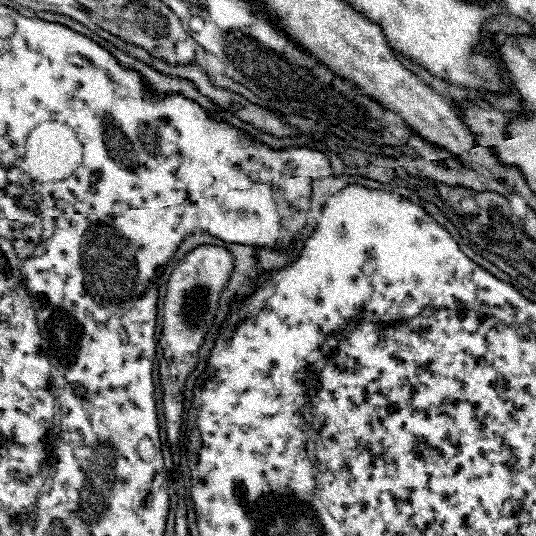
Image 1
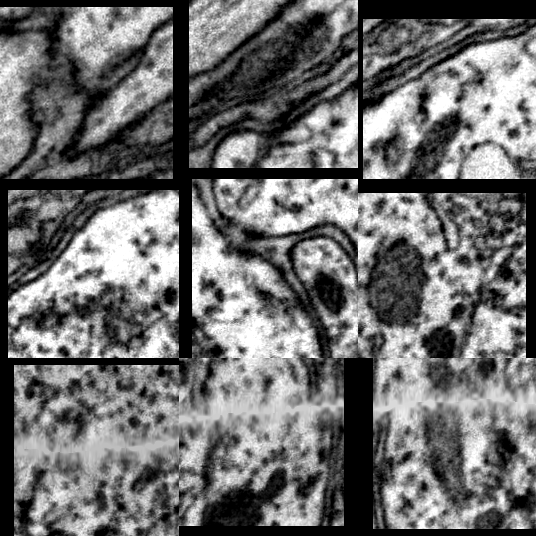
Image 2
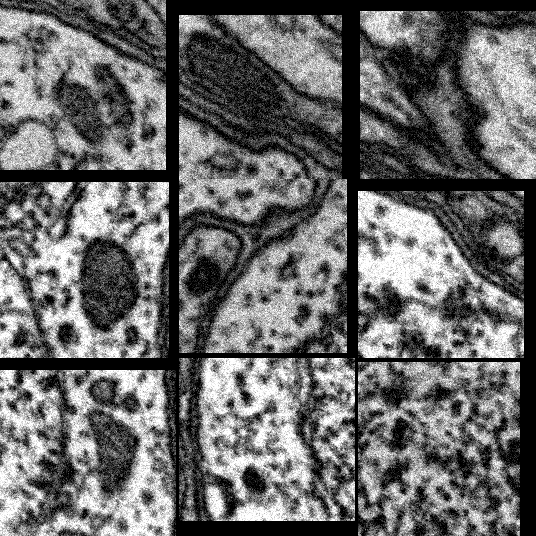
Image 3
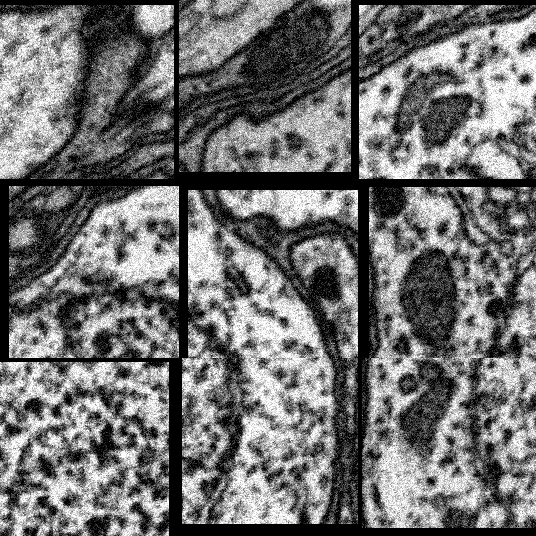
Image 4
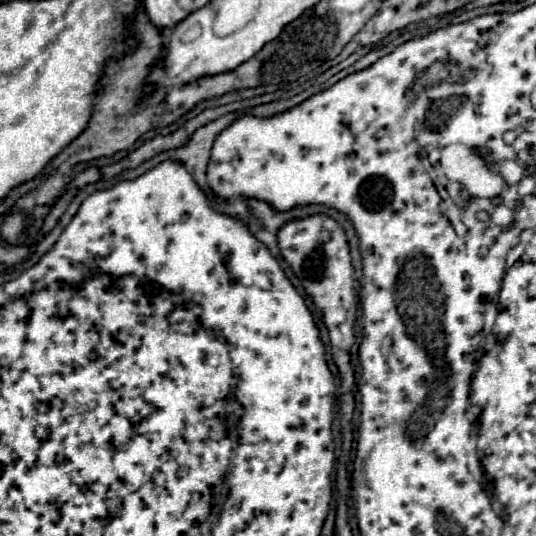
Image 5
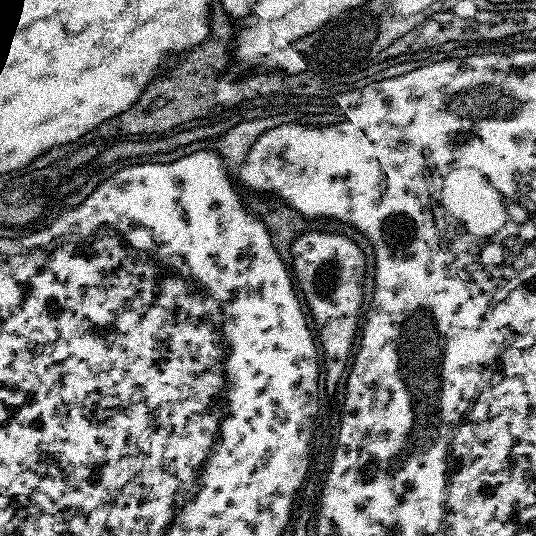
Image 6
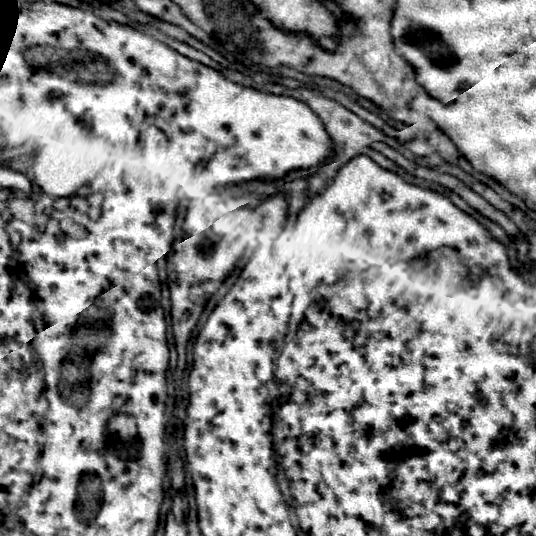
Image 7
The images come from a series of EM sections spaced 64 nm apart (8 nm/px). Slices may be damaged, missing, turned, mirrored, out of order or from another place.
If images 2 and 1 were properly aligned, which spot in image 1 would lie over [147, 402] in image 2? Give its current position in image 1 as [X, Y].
[381, 396]

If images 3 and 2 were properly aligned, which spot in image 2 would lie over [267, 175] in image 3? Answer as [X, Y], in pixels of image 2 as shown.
[253, 150]

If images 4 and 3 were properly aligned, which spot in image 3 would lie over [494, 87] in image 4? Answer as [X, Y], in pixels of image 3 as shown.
[29, 73]

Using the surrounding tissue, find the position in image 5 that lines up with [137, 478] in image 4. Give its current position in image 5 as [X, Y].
[147, 474]

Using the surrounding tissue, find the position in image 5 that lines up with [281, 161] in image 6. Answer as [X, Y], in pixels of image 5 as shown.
[245, 151]

